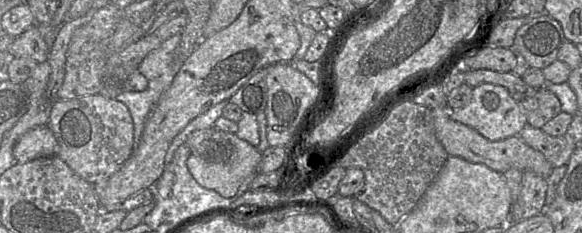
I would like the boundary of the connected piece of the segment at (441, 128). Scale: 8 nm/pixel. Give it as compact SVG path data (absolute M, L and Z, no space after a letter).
M448 105L432 108L431 110L436 137L448 155L463 158L468 162L484 164L499 173L516 168L522 171L532 171L544 179L547 179L552 173L554 169L552 164L541 152L528 146L519 135L499 141L490 141L472 127L452 120Z

